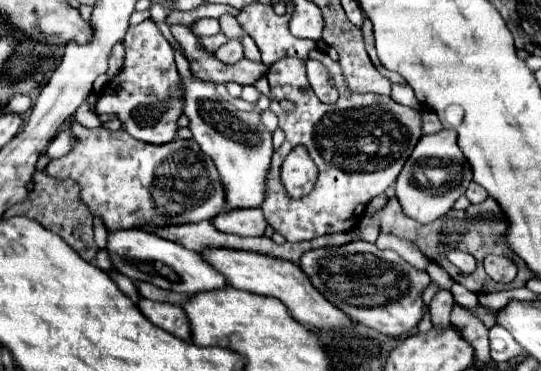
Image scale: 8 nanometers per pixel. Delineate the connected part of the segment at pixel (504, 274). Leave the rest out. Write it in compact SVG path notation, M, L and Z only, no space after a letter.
M489 255L485 259L485 271L497 283L511 283L517 275L515 263L507 257L497 257L497 255Z

